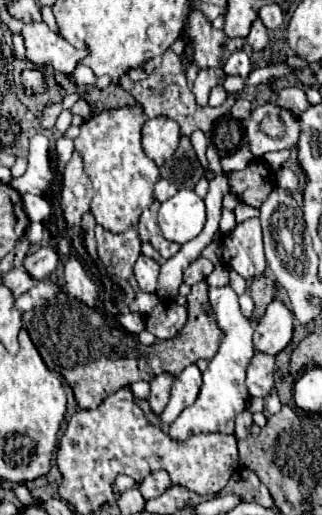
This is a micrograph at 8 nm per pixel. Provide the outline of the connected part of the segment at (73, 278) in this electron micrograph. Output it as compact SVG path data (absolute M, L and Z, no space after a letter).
M73 258L65 264L65 286L67 286L67 292L71 294L71 298L75 298L91 308L95 306L97 286L82 264Z

